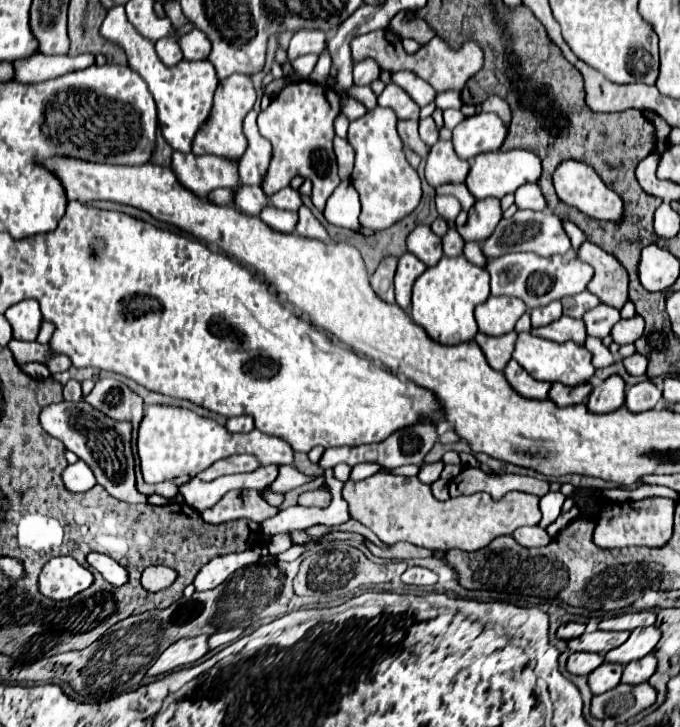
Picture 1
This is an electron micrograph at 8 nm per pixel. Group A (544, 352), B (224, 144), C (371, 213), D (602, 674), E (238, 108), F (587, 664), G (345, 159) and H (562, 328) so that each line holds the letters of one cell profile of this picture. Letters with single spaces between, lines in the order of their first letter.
A
B E
C
D
F
G
H

